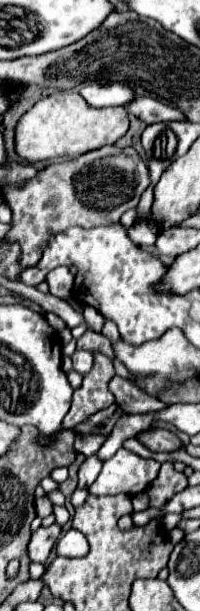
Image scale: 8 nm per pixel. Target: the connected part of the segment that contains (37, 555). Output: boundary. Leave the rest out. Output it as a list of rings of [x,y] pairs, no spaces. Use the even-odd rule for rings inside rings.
[[[51,524],[49,528],[39,528],[33,536],[31,536],[31,542],[29,542],[29,558],[31,562],[37,562],[37,564],[45,564],[55,542],[59,540],[59,534],[61,534],[61,528],[57,524]]]

